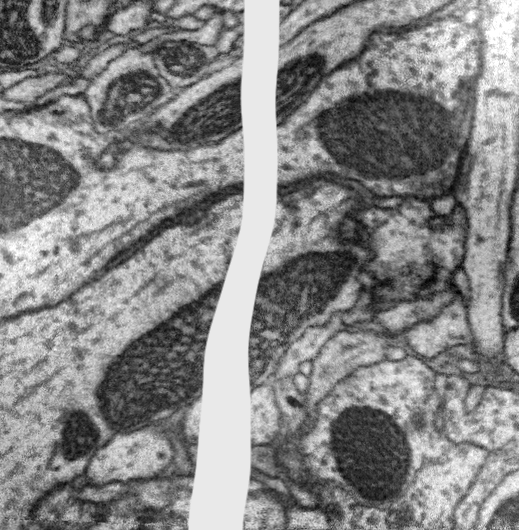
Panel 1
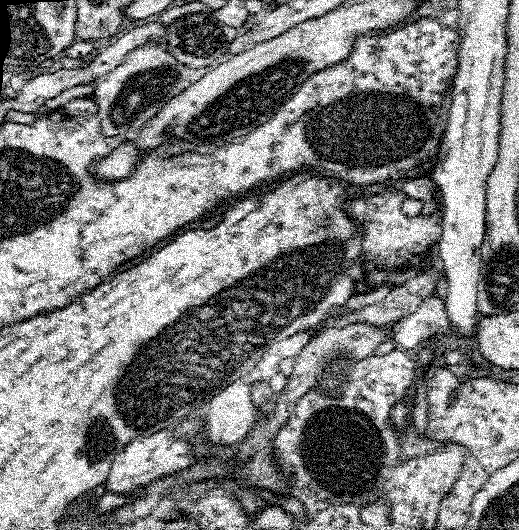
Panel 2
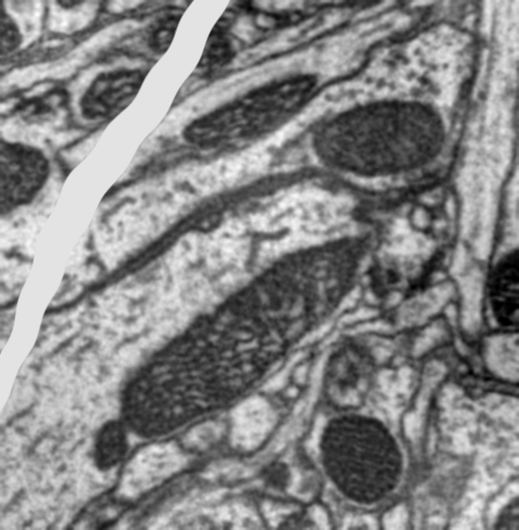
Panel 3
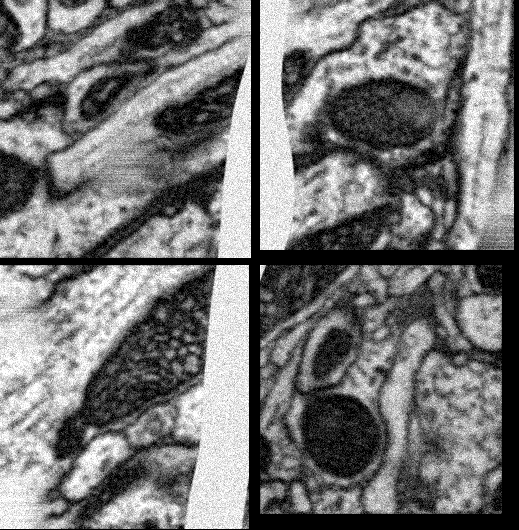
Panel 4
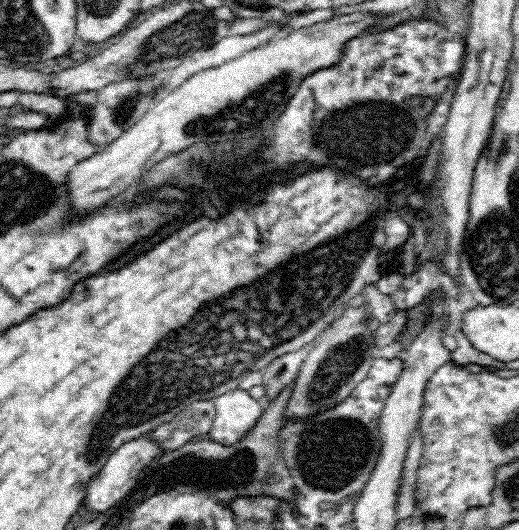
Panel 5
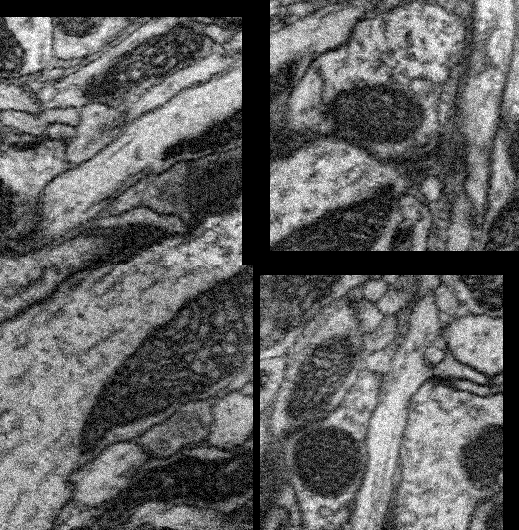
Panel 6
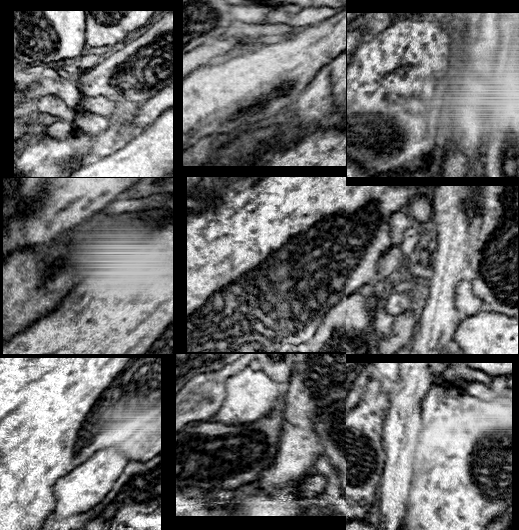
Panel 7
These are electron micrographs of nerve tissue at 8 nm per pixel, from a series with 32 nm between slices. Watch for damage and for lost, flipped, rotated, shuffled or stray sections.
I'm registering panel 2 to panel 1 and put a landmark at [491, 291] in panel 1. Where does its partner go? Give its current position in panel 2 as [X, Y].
[467, 277]

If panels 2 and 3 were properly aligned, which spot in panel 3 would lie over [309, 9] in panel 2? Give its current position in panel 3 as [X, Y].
[325, 23]

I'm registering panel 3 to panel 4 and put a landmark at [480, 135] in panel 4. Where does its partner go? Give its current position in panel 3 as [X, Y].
[484, 158]

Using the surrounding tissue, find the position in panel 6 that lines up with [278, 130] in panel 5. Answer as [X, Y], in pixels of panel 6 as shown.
[285, 109]

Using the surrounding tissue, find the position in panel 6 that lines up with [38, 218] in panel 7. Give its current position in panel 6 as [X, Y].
[21, 234]

